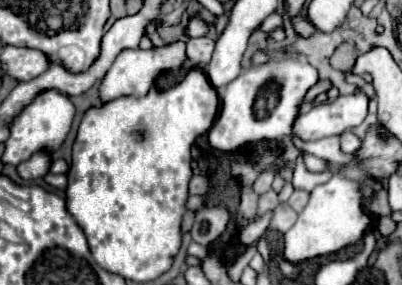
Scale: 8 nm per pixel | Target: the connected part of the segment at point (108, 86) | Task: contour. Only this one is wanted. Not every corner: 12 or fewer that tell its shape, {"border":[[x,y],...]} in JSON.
{"border":[[186,41],[122,49],[102,77],[102,103],[144,97],[154,79],[184,67]]}

